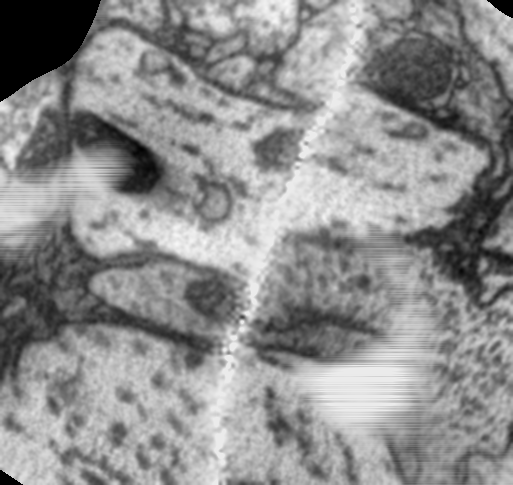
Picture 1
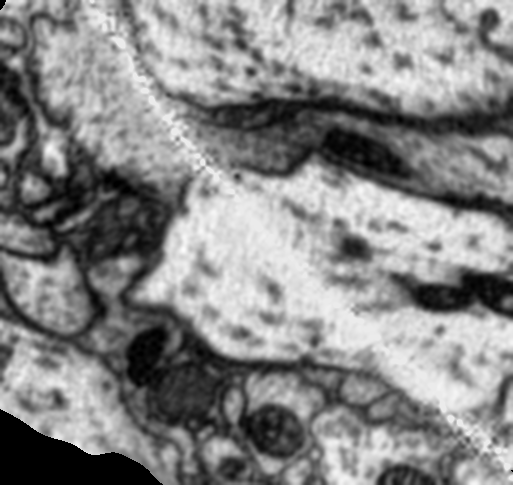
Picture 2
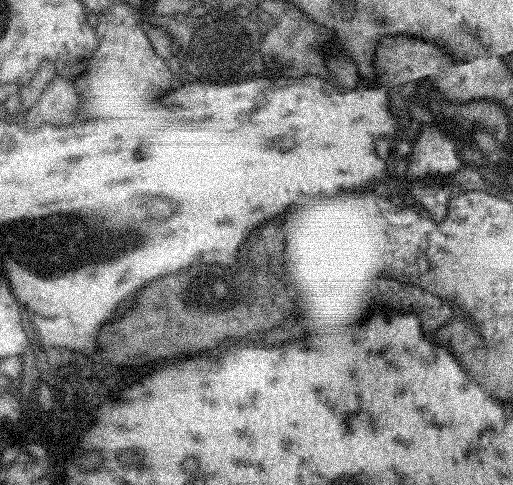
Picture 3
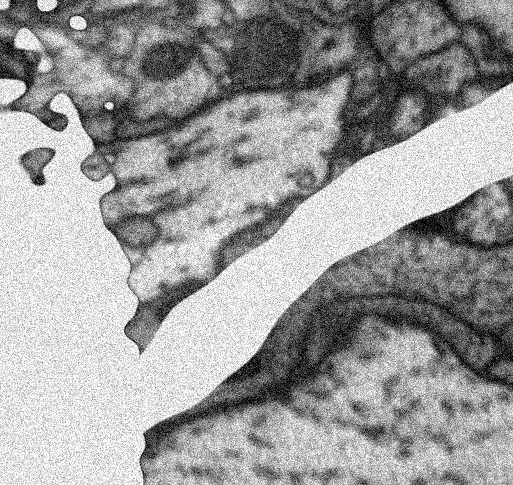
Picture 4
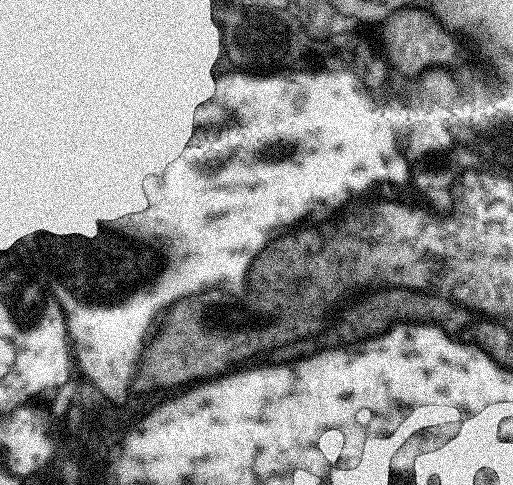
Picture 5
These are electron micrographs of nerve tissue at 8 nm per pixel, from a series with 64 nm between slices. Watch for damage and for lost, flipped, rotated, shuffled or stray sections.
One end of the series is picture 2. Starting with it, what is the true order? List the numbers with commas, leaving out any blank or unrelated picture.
2, 4, 1, 3, 5

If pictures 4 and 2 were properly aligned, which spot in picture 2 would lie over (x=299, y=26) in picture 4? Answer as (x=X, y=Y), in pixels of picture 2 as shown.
(x=135, y=395)

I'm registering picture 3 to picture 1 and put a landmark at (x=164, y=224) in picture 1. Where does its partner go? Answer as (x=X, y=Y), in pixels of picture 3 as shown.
(x=114, y=264)

